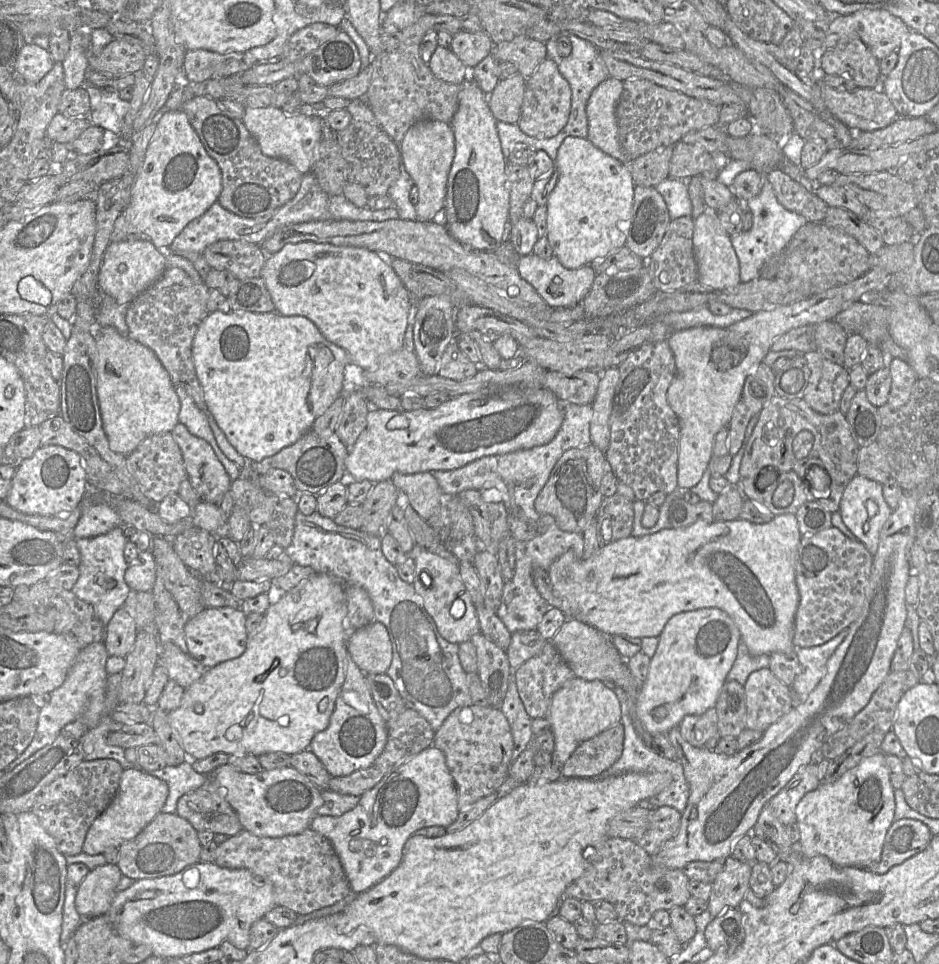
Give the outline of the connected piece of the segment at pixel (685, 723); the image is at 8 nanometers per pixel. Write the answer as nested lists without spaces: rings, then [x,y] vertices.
[[[715,707],[700,715],[686,715],[679,724],[682,737],[695,747],[705,743],[718,734],[718,716]]]

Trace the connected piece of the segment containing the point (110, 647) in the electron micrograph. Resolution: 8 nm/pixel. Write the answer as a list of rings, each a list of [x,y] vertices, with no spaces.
[[[119,608],[108,622],[104,645],[109,656],[126,658],[132,650],[138,630],[135,620],[123,608]]]

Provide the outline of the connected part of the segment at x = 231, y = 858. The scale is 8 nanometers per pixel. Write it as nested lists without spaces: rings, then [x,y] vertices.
[[[310,828],[299,834],[278,838],[259,837],[242,830],[218,845],[214,863],[227,869],[247,869],[269,884],[276,906],[307,915],[348,899],[351,889],[345,871],[331,842]]]

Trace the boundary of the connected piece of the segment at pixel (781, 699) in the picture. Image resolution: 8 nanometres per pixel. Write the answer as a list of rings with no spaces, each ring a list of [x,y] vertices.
[[[766,667],[752,672],[744,684],[746,729],[765,732],[793,707],[791,688]]]

